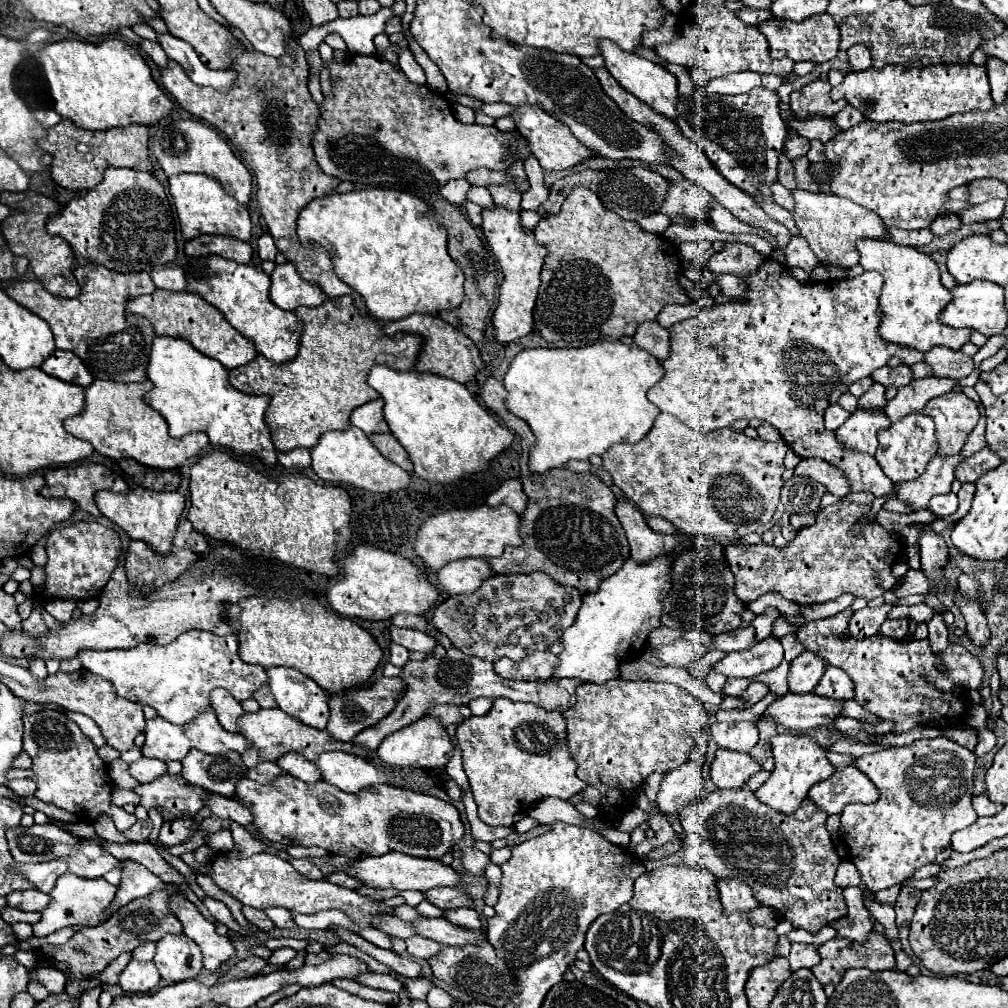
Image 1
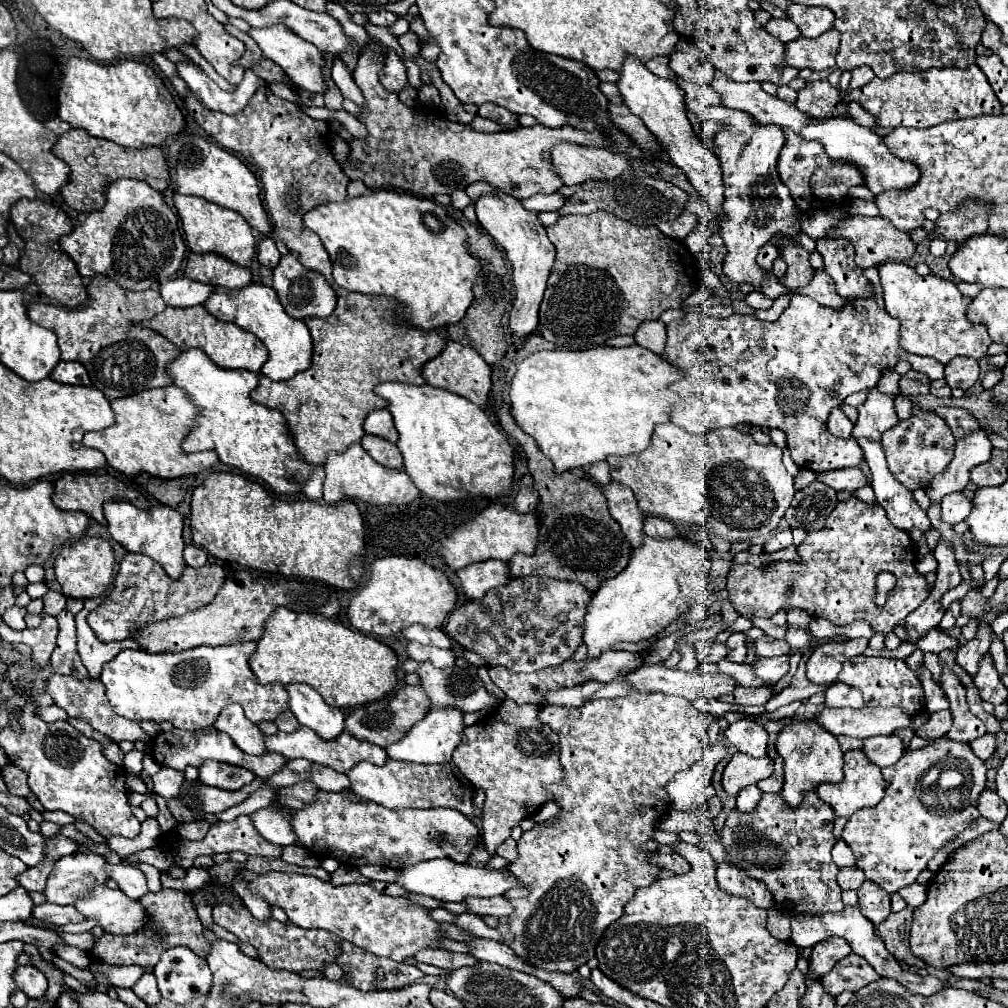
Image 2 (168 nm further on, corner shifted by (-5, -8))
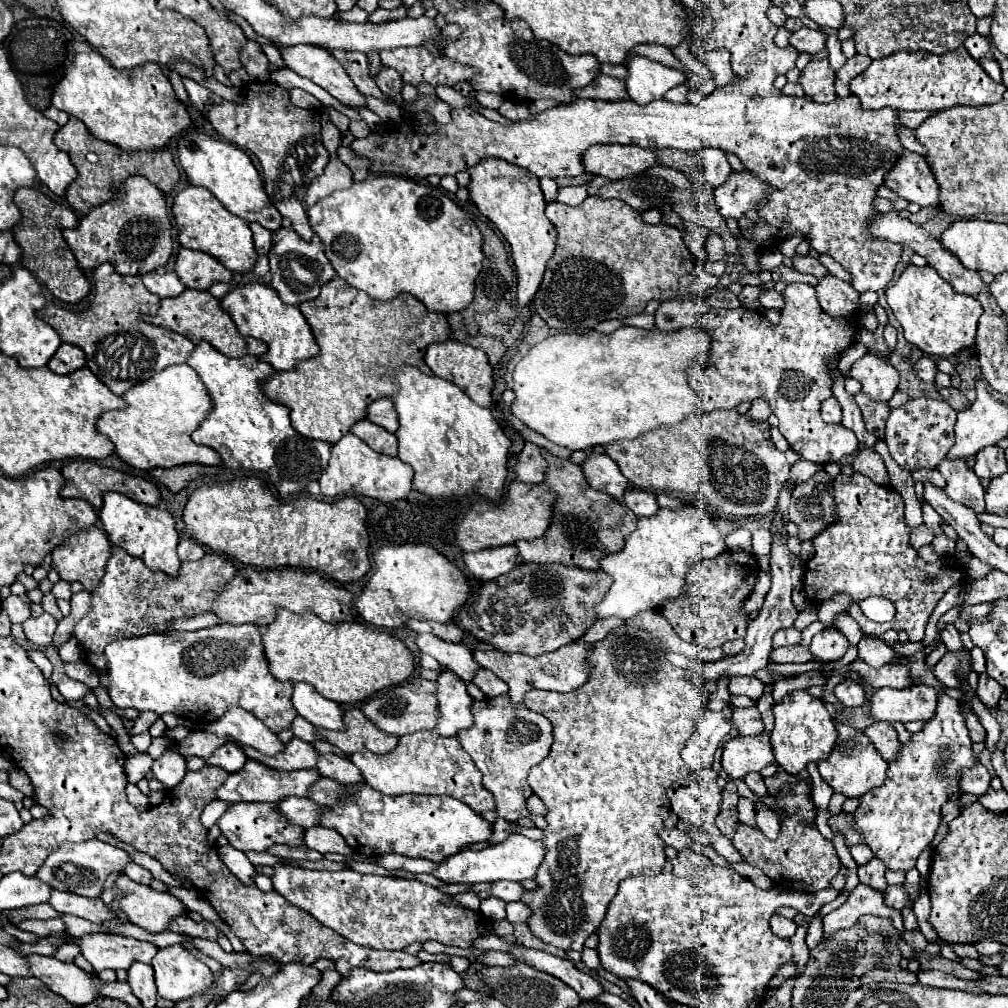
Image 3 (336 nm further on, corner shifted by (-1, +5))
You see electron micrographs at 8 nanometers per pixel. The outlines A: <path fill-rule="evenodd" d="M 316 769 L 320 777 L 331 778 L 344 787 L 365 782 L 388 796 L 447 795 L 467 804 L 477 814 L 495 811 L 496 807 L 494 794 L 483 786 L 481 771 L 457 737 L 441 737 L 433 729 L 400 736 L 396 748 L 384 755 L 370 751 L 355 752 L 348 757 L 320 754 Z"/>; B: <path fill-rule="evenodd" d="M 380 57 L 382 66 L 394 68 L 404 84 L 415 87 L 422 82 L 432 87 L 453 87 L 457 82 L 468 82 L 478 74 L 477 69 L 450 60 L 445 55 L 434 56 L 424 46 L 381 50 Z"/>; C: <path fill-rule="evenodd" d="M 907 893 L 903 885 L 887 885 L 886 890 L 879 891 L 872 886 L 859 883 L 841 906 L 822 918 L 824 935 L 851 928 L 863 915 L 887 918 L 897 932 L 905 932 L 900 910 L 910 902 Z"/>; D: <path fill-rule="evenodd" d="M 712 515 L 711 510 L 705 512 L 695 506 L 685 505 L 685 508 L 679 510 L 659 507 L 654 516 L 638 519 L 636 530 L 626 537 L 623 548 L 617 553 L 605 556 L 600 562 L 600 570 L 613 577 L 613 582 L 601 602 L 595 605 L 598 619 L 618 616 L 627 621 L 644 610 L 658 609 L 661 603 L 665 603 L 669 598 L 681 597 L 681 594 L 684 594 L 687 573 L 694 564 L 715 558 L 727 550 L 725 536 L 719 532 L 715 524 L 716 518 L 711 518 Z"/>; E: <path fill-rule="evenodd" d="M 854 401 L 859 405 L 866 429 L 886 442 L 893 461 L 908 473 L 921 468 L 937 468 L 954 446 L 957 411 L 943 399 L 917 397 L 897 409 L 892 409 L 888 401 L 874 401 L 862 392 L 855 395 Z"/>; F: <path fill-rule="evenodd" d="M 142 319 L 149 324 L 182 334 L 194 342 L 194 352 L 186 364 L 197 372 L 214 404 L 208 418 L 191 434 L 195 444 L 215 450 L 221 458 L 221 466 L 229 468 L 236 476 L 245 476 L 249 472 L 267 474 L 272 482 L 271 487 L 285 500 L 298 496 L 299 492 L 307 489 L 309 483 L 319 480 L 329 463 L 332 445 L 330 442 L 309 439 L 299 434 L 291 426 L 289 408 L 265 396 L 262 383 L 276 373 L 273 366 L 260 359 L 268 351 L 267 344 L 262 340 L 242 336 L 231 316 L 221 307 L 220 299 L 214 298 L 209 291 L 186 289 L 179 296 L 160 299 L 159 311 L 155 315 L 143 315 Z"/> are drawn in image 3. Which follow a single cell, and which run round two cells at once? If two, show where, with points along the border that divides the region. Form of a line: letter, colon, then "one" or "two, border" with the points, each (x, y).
A: two, border (349, 756), (350, 761), (362, 774), (364, 781)
B: one
C: two, border (884, 891), (883, 902), (899, 911)
D: one
E: two, border (891, 408), (885, 419), (884, 439)
F: two, border (194, 345), (200, 341), (208, 341), (230, 357), (241, 357), (244, 355), (259, 357)

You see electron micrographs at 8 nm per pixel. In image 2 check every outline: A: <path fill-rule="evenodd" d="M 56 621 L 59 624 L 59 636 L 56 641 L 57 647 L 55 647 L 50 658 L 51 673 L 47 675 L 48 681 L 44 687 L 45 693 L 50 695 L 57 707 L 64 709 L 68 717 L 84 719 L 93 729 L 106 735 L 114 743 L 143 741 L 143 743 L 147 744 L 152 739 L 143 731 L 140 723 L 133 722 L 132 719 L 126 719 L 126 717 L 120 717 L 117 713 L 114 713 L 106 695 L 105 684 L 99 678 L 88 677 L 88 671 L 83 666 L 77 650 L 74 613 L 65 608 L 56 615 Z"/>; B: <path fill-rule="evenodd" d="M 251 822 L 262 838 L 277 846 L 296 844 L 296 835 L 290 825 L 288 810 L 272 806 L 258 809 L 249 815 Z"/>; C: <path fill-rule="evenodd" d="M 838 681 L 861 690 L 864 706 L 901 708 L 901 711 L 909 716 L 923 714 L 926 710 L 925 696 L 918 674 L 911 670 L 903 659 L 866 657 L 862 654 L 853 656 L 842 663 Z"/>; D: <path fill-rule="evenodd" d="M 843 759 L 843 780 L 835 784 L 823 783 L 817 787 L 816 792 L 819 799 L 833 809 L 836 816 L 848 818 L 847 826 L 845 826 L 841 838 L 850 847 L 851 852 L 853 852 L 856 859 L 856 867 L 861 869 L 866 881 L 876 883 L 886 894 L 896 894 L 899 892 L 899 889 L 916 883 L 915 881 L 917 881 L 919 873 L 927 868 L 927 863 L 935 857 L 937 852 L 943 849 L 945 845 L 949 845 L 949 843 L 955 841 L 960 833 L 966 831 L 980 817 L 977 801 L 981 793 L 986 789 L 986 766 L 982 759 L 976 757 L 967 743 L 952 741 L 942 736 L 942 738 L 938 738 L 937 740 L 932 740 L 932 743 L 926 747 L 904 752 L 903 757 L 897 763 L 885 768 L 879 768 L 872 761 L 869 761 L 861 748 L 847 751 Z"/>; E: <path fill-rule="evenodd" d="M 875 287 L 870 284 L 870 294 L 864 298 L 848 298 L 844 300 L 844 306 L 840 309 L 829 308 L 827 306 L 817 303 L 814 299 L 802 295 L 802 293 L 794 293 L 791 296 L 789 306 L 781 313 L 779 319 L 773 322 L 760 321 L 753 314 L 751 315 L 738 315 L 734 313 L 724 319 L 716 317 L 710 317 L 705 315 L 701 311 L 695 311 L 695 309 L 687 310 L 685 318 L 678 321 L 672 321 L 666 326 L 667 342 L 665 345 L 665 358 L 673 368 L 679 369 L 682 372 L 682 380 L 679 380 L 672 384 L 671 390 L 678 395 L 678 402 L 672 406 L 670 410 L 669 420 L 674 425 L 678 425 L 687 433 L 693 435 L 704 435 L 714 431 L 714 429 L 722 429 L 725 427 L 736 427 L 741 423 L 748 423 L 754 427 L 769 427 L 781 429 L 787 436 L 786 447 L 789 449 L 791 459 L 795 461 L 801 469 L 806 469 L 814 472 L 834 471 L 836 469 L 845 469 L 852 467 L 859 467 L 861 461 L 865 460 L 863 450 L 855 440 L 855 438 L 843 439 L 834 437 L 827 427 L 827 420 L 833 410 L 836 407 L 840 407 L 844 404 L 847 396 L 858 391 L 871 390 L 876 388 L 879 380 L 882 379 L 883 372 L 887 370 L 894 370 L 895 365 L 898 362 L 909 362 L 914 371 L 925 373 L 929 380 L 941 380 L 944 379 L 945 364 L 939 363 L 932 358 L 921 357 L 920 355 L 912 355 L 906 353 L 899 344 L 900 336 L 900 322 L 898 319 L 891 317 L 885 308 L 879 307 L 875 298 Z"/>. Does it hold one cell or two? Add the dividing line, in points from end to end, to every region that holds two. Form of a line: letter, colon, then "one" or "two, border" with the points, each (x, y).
A: two, border (51, 673), (69, 675), (87, 677)
B: one
C: one
D: two, border (882, 768), (882, 778), (886, 783), (882, 799), (873, 806), (855, 810), (847, 817)
E: one

